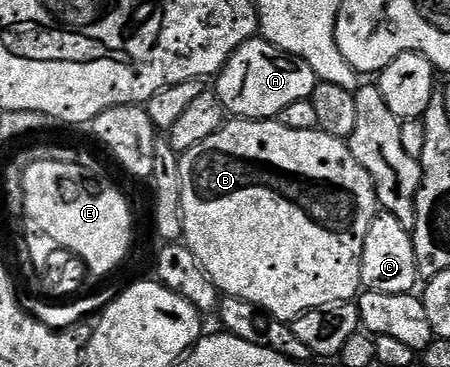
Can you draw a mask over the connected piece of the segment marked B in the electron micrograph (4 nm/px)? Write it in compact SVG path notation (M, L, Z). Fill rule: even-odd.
M233 118L215 134L211 134L211 138L199 142L199 146L191 146L191 150L180 153L179 174L181 175L183 242L191 250L191 254L195 254L199 266L203 266L203 270L209 275L218 292L234 296L243 302L251 302L276 320L292 322L303 313L316 308L352 301L362 291L363 242L367 238L367 230L371 222L377 217L379 205L367 170L359 166L346 141L336 140L320 130L291 130L283 126L277 118L271 120Z

